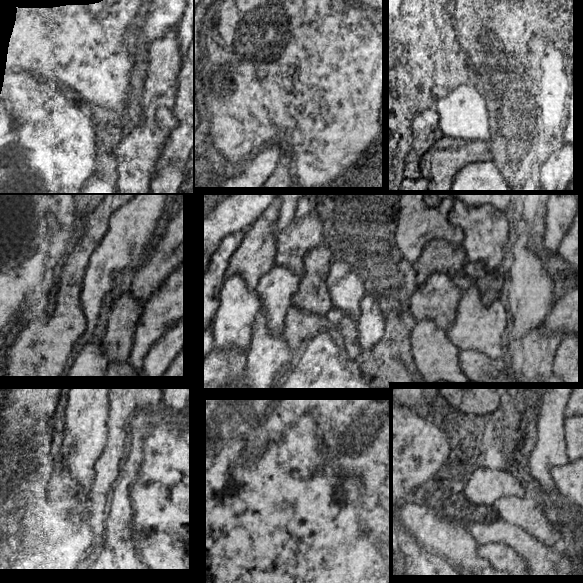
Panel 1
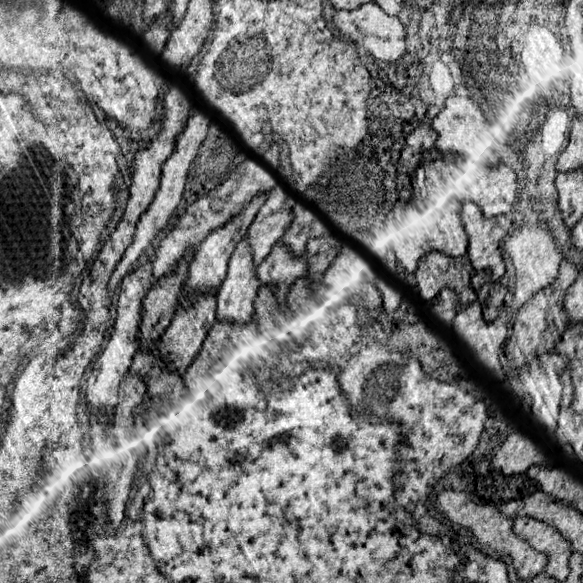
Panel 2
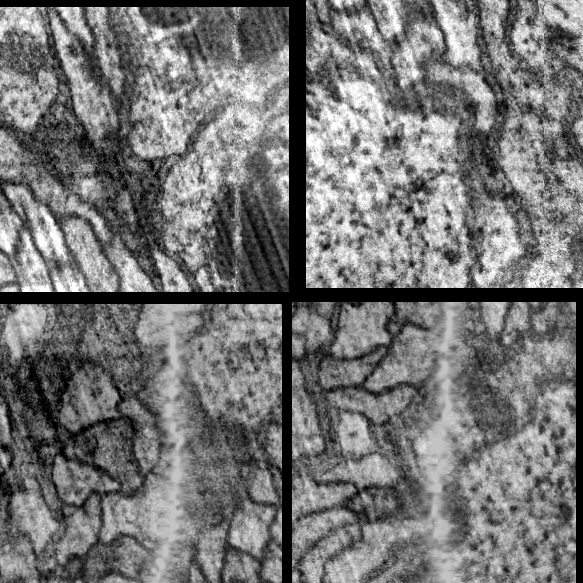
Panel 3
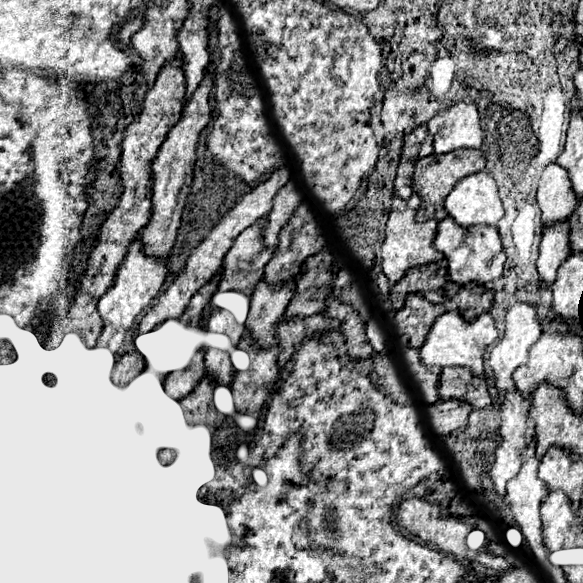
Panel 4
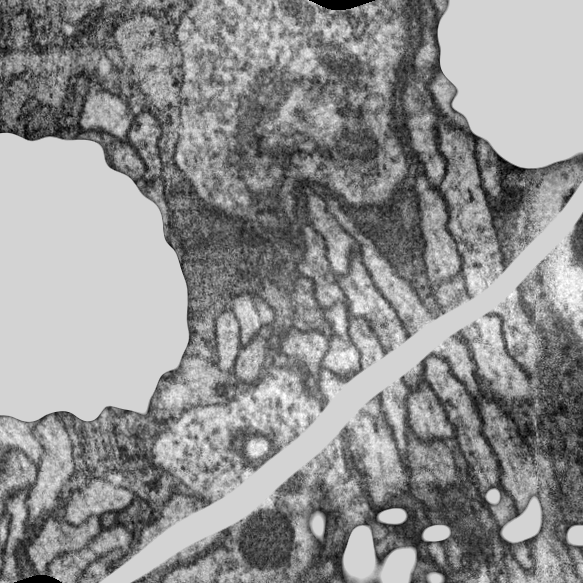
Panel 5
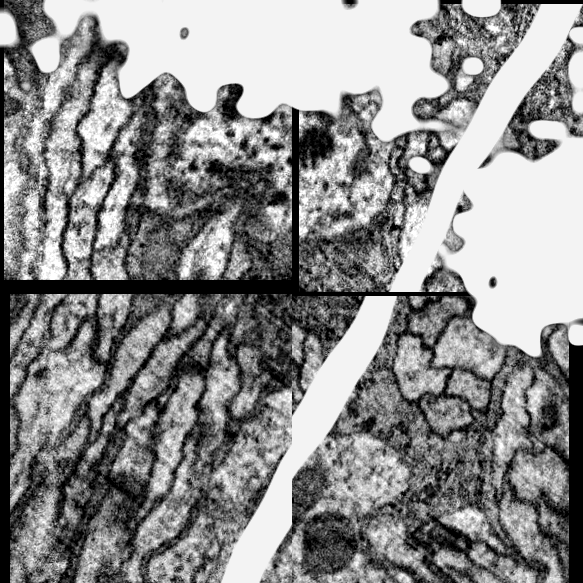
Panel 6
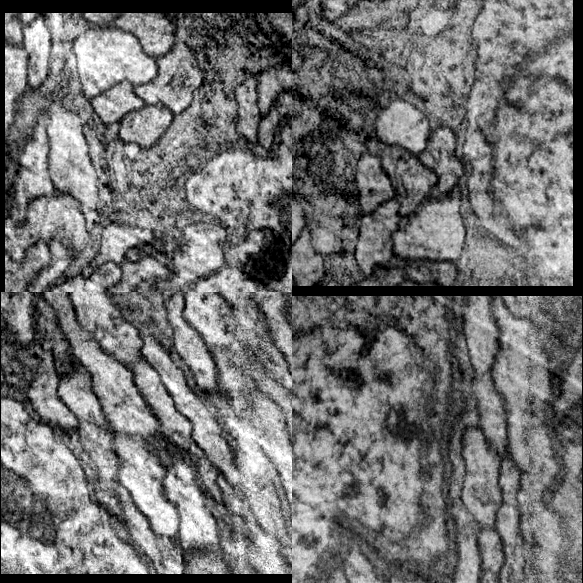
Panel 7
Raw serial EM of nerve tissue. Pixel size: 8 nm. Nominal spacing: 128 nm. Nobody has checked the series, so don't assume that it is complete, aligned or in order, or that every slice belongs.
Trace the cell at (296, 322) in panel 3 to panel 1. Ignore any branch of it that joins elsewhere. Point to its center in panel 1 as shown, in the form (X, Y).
(551, 451)

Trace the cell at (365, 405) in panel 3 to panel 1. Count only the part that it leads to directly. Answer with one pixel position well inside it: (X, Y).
(484, 398)

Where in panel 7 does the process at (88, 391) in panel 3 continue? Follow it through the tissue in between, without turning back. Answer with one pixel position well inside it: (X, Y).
(400, 123)

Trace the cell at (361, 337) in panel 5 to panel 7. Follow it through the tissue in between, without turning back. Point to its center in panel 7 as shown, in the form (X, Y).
(140, 473)

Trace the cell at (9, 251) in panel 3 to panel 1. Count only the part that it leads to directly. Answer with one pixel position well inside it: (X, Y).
(255, 258)

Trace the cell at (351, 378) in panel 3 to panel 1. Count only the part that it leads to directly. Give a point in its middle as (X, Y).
(475, 365)

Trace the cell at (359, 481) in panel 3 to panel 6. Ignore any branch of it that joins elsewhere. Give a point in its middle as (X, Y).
(469, 521)

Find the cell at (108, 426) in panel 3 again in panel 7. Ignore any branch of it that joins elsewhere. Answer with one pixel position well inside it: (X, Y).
(413, 182)

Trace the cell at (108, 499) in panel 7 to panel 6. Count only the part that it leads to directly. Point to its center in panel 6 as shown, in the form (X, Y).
(222, 379)

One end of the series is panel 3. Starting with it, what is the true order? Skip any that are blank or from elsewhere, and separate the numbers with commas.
3, 2, 1, 4, 5, 6, 7

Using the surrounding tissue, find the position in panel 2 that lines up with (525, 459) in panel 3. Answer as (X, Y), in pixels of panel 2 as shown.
(360, 421)

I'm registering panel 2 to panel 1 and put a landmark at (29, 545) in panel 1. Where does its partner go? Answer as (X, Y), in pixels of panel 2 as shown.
(50, 552)

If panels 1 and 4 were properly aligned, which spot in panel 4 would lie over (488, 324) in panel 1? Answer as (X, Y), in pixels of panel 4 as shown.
(478, 338)

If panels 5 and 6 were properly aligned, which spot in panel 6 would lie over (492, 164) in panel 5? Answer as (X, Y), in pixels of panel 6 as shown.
(75, 148)

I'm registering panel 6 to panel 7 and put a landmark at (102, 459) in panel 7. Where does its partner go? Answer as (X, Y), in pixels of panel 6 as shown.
(185, 463)

